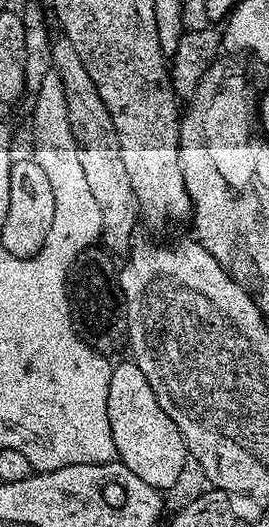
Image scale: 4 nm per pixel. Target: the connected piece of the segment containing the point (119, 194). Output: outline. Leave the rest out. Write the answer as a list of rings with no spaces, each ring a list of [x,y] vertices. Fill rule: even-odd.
[[[64,36],[55,37],[50,48],[50,60],[53,73],[58,74],[60,84],[64,84],[64,104],[68,104],[72,140],[76,140],[76,152],[80,154],[80,164],[84,168],[84,177],[88,179],[88,188],[100,207],[101,245],[111,255],[125,255],[135,241],[134,229],[140,226],[140,215],[138,201],[132,192],[132,180],[128,180],[124,160],[120,160],[120,142],[112,124],[112,116],[108,116],[108,108],[104,108],[100,92],[96,92],[96,84],[92,84],[92,76],[88,76],[88,68],[84,68],[80,52],[72,48],[72,40]]]

